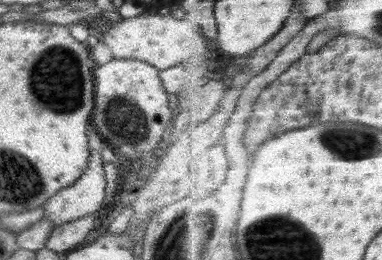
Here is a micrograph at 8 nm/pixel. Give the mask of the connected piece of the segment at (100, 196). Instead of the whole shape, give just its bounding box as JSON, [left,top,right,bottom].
[43,152,107,225]

